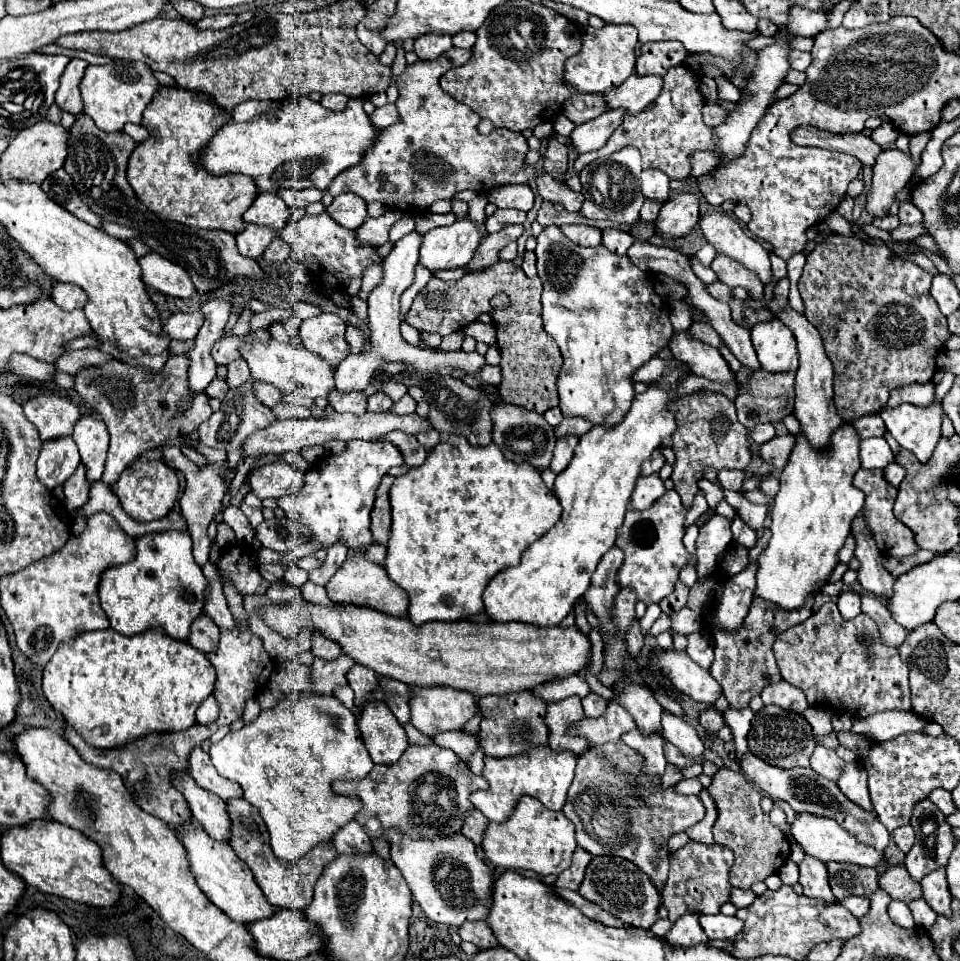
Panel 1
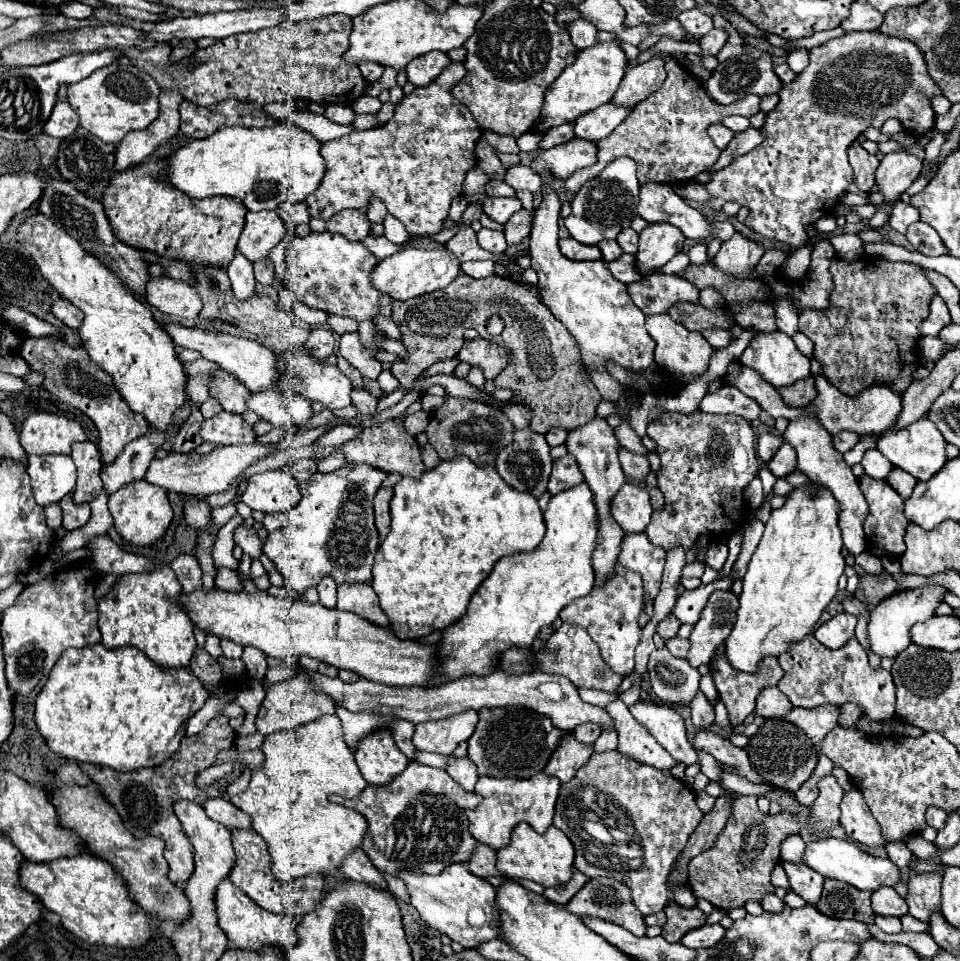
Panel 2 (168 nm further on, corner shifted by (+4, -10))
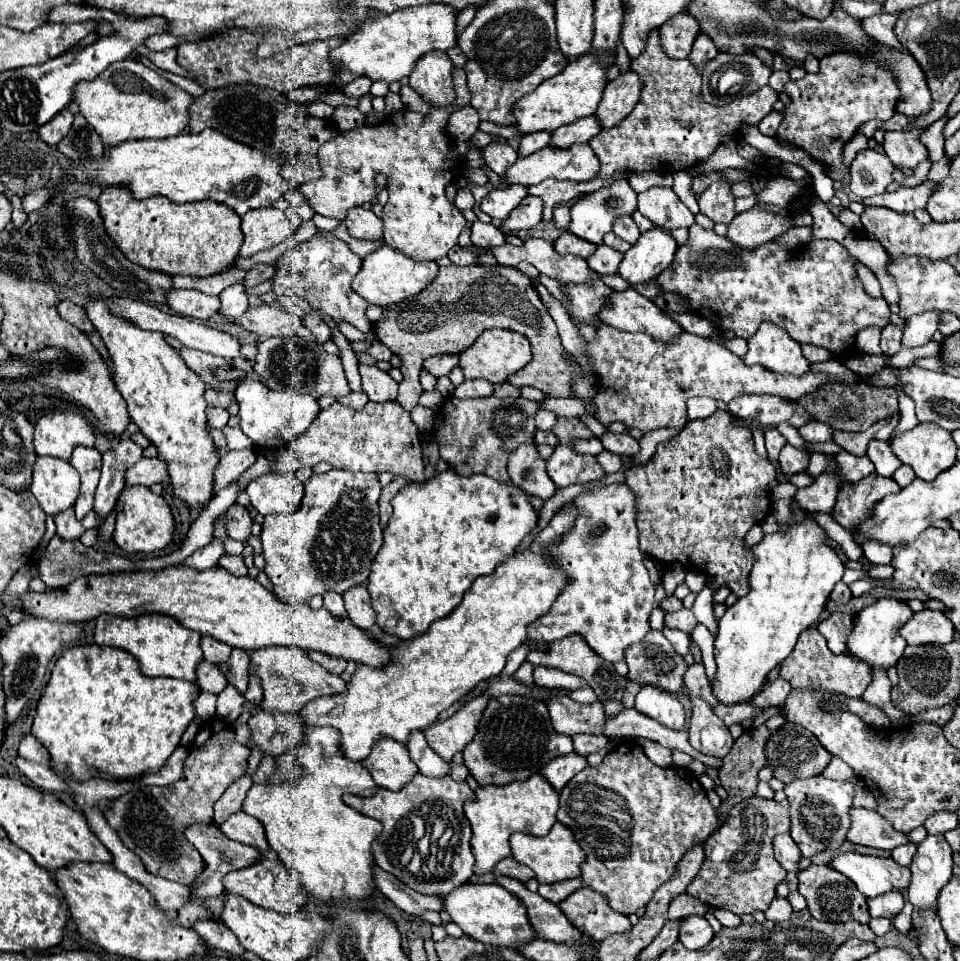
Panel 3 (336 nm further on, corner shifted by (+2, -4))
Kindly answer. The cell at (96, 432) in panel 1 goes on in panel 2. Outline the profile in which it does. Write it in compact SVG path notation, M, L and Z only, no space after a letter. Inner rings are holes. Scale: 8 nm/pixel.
M92 442L74 444L72 448L72 460L78 470L78 484L74 490L74 504L92 502L102 492L102 480L100 480L100 454L98 448Z

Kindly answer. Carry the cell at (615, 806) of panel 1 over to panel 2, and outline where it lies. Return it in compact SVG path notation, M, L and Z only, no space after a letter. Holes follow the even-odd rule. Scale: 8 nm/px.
M614 750L604 754L594 752L590 760L576 772L576 776L560 788L554 826L560 828L574 844L574 866L578 872L588 878L620 880L630 888L634 906L646 916L656 914L666 906L668 874L678 858L678 852L682 852L686 846L688 836L698 828L702 816L702 810L696 806L696 794L686 782Z

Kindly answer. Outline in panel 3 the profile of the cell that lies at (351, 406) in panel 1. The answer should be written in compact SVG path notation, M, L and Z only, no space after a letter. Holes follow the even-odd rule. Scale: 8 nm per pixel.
M264 338L258 344L258 356L254 360L254 370L260 376L260 382L264 382L270 390L292 390L310 394L314 398L320 396L348 396L350 386L344 376L344 366L340 356L326 354L322 344L308 342L302 338Z

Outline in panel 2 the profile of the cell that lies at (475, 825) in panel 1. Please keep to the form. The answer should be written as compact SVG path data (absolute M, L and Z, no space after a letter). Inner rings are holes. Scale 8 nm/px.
M478 844L472 860L468 862L468 870L478 876L478 878L488 878L488 876L504 876L496 868L496 852L492 848L486 848L486 844Z

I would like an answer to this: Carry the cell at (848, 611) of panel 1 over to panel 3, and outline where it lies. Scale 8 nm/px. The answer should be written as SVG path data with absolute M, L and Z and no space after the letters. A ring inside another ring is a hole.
M832 612L826 620L822 620L818 624L818 632L826 638L828 642L828 648L834 652L834 654L842 654L846 652L846 638L848 634L852 632L852 626L854 626L854 620L852 620L852 614L846 614L846 612Z

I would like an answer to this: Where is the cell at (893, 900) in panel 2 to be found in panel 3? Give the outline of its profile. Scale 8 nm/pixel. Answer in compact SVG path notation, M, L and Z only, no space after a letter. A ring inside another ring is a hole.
M888 892L888 894L880 894L876 898L868 900L868 908L870 908L870 916L882 916L882 918L894 918L904 906L904 898L900 892Z

